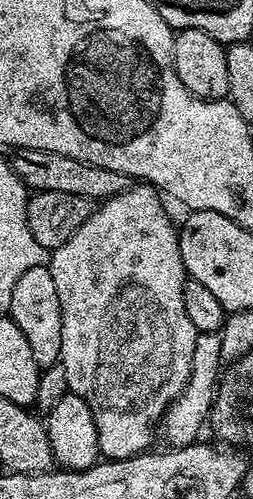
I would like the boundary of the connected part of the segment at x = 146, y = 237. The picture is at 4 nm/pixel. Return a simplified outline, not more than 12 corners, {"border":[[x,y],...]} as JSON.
{"border":[[151,184],[46,265],[105,459],[152,442],[196,329]]}

